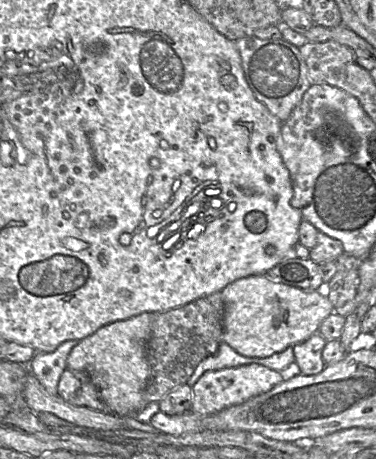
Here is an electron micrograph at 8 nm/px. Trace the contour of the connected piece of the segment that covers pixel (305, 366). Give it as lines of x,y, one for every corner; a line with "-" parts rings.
315,333
307,340
293,346
295,363
302,375
316,375
324,369
326,364
322,358
322,351
326,342
321,334

